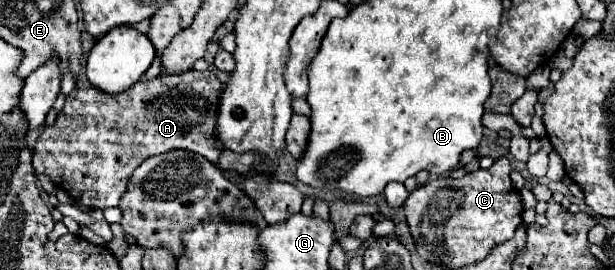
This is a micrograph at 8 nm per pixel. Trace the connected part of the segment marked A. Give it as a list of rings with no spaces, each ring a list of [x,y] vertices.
[[[185,71],[181,75],[157,77],[151,81],[139,81],[121,95],[105,95],[105,91],[75,89],[61,113],[57,115],[55,125],[45,127],[35,143],[35,173],[45,173],[51,181],[65,189],[79,205],[89,209],[117,207],[121,195],[125,195],[127,181],[131,173],[151,155],[165,153],[171,149],[187,149],[207,157],[211,163],[219,163],[221,147],[215,137],[219,99],[223,95],[221,81],[211,71]]]

